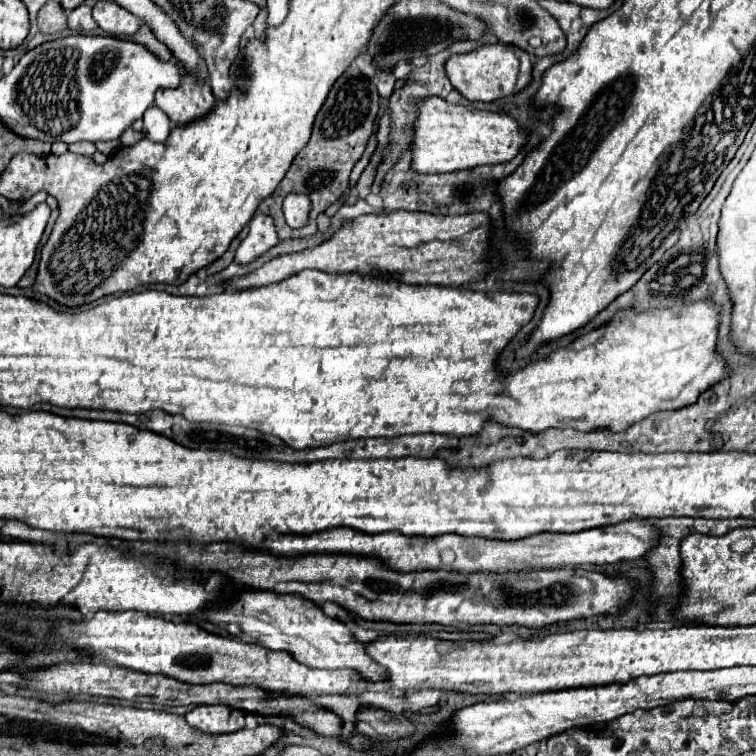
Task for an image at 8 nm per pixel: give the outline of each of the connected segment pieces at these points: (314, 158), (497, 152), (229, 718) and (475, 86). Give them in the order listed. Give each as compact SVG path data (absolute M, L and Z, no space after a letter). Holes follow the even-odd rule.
M347 70L345 76L341 76L331 86L327 100L325 100L325 104L321 106L319 114L315 118L315 126L313 126L313 134L311 134L309 144L295 156L289 172L279 182L277 190L269 198L265 198L259 206L259 210L263 214L267 214L275 220L277 234L279 234L281 240L305 238L305 236L313 236L317 232L317 222L315 222L317 216L323 214L347 190L349 172L365 152L367 140L373 132L373 122L375 122L377 112L379 112L377 88L359 70ZM291 192L305 192L305 194L311 196L311 202L313 202L311 222L305 228L299 228L299 230L289 228L285 224L283 212L281 212L281 204L283 204L285 196L291 194Z
M427 98L421 104L413 138L413 170L421 174L457 172L485 164L513 160L529 142L525 128L505 112L485 112L473 106L453 106L443 98Z
M197 706L185 716L185 720L193 728L211 734L227 734L245 728L245 714L225 706Z
M501 42L481 46L463 56L451 56L447 62L447 76L451 84L455 86L455 90L463 94L463 98L471 102L493 102L505 96L519 94L523 88L531 84L533 80L531 70L533 70L533 62L527 52Z

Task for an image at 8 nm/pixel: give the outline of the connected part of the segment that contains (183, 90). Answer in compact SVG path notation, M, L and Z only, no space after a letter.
M181 64L179 70L181 86L175 90L159 90L155 96L155 106L159 106L175 126L183 126L199 116L205 116L211 112L211 106L217 104L209 84L195 84L197 80L183 72Z

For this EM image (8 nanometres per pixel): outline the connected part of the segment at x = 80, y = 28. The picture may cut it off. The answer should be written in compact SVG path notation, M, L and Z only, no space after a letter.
M83 2L75 10L71 10L69 16L67 16L67 26L69 26L71 32L77 32L77 34L93 32L97 28L97 22L91 16L91 4Z

